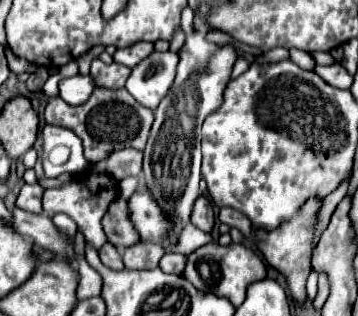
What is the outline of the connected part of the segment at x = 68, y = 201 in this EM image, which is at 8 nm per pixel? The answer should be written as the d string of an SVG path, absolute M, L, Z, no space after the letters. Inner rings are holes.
M89 170L83 174L73 174L67 184L57 186L57 188L47 188L43 192L43 209L50 218L59 212L67 214L77 224L79 232L85 238L85 244L99 250L107 242L107 236L101 226L101 218L105 216L109 204L115 200L117 186L119 186L119 180L113 180L109 174L97 174L95 170Z

